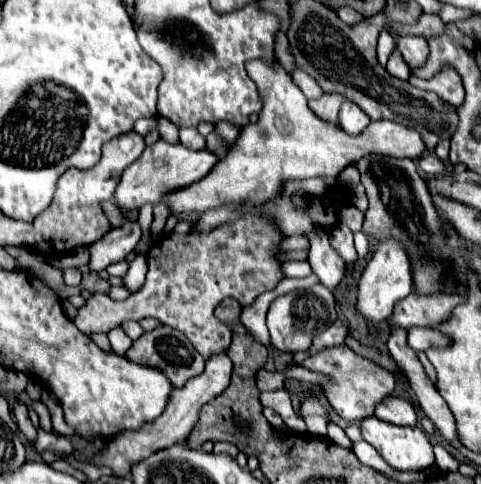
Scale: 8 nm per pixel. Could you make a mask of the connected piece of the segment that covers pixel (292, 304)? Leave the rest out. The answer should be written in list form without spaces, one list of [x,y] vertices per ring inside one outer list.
[[[315,285],[307,291],[293,291],[287,295],[277,297],[267,313],[267,329],[271,335],[271,345],[277,351],[285,353],[297,353],[307,351],[311,347],[311,341],[315,335],[323,333],[327,327],[331,327],[337,319],[335,311],[335,299],[323,285]]]

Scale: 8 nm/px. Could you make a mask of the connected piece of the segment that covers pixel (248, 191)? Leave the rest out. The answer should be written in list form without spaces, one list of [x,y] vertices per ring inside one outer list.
[[[259,59],[249,61],[247,73],[259,87],[259,95],[263,99],[263,109],[259,113],[257,123],[249,123],[249,125],[241,127],[239,137],[231,145],[227,157],[223,161],[219,161],[207,177],[203,177],[199,183],[193,183],[185,189],[171,191],[171,193],[163,195],[161,203],[165,203],[169,207],[171,215],[183,215],[183,213],[203,215],[203,213],[207,213],[211,209],[219,209],[219,207],[233,207],[241,213],[249,213],[259,205],[275,201],[283,191],[283,185],[285,185],[283,181],[299,181],[299,179],[309,179],[309,177],[337,177],[347,165],[357,163],[365,155],[385,155],[385,157],[389,155],[389,157],[397,157],[397,159],[405,159],[405,157],[419,159],[427,151],[427,149],[423,149],[423,141],[419,139],[419,133],[411,131],[399,123],[373,121],[365,127],[363,133],[353,137],[353,135],[347,135],[341,127],[319,119],[309,109],[307,97],[299,91],[299,87],[293,83],[291,75],[287,75],[285,69],[277,61],[273,65],[263,63]]]

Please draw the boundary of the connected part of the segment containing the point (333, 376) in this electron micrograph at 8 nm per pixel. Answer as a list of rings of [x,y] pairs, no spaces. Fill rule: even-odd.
[[[335,345],[335,347],[325,347],[317,351],[315,355],[307,357],[305,361],[299,363],[301,367],[325,375],[329,381],[319,383],[317,387],[321,393],[327,397],[329,405],[335,409],[335,413],[345,419],[345,421],[361,421],[365,417],[371,417],[375,411],[375,405],[379,405],[385,397],[389,397],[395,389],[395,377],[393,373],[385,371],[371,359],[365,359],[363,355],[357,355],[353,349],[347,345]]]

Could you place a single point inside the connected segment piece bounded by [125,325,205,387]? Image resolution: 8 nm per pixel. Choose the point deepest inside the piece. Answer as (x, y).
(164, 348)

